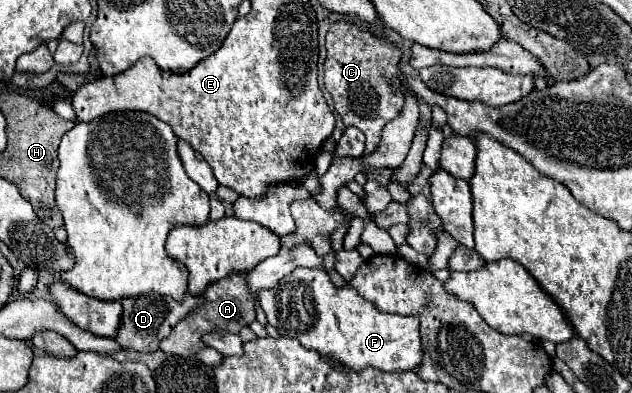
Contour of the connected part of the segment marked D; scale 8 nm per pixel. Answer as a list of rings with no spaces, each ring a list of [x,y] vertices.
[[[145,294],[143,298],[127,298],[127,302],[121,304],[123,304],[123,322],[115,340],[125,350],[155,352],[159,348],[159,342],[171,332],[171,328],[177,322],[181,322],[189,312],[193,312],[197,306],[201,306],[203,298],[185,294],[185,302],[175,302],[173,298],[163,298],[163,294]]]

